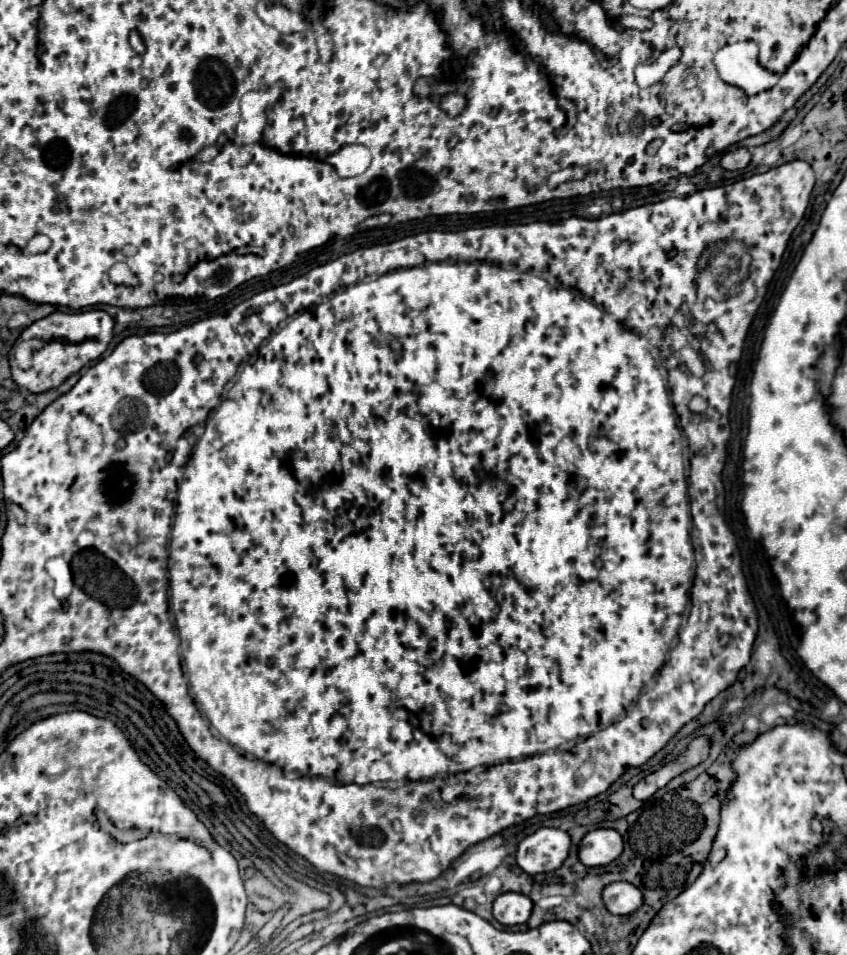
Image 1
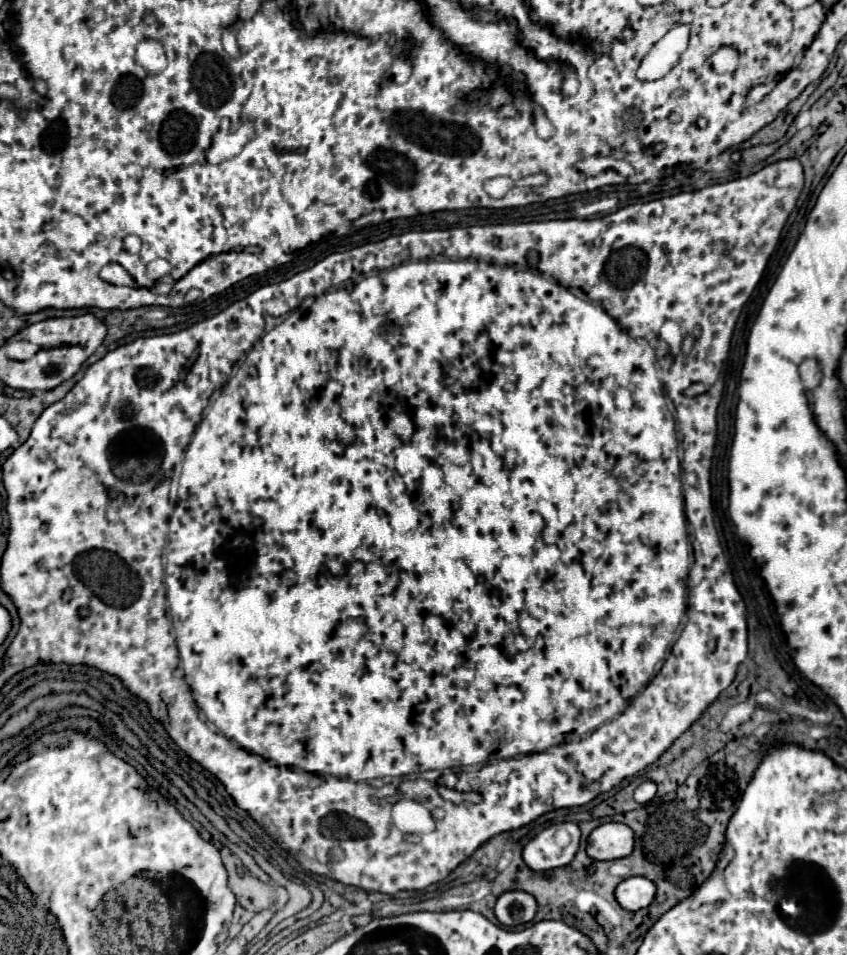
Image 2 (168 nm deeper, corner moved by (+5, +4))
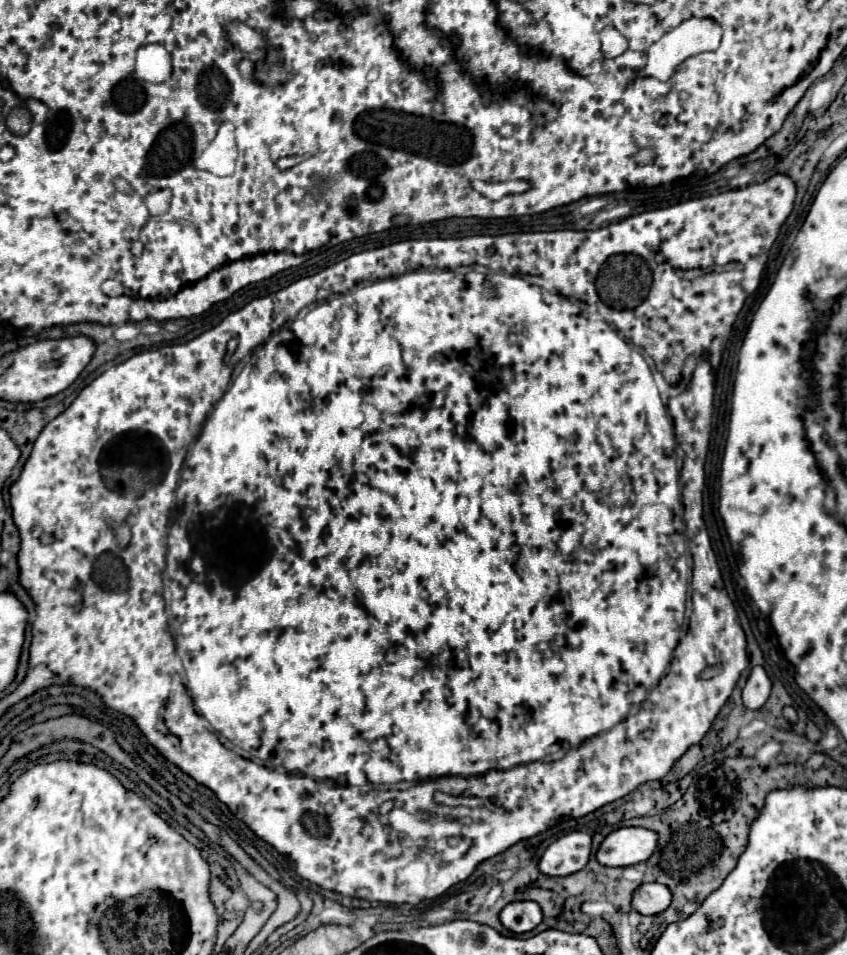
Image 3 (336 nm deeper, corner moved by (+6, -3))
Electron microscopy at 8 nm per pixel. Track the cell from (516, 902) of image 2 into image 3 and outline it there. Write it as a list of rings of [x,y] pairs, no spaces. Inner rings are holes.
[[[514,902],[502,908],[500,922],[514,934],[530,932],[542,922],[542,910],[534,902]]]

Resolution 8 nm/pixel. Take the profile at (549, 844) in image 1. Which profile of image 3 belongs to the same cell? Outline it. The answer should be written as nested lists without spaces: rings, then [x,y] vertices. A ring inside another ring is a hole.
[[[568,832],[552,842],[538,862],[546,876],[568,876],[582,870],[590,858],[590,836],[586,832]]]

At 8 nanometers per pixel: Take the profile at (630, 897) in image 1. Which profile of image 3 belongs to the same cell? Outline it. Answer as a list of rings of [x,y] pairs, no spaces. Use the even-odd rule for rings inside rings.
[[[642,884],[632,894],[632,910],[636,910],[638,914],[644,914],[644,916],[660,914],[662,910],[668,908],[670,900],[672,900],[672,894],[666,886]]]

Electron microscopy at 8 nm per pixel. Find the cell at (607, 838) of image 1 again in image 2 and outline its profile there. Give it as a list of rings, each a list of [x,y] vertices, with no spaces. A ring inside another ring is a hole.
[[[625,823],[599,825],[587,839],[587,855],[597,861],[621,859],[633,853],[635,833]]]

